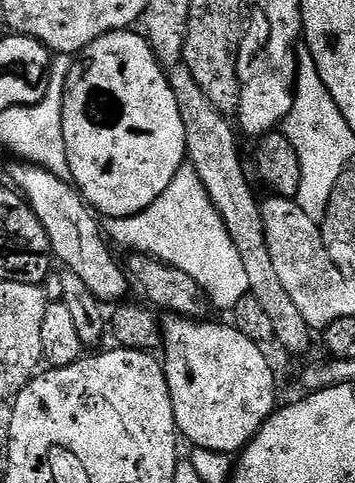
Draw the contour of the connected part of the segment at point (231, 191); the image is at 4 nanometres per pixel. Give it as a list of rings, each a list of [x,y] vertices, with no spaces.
[[[175,65],[167,71],[167,76],[174,92],[174,100],[178,100],[178,112],[182,112],[182,128],[186,128],[187,161],[194,168],[194,172],[198,172],[198,180],[202,180],[214,208],[225,224],[230,240],[234,242],[234,248],[238,250],[238,256],[242,258],[249,291],[269,316],[275,341],[279,344],[281,342],[292,354],[304,354],[312,342],[308,335],[311,334],[310,328],[306,320],[302,320],[298,308],[294,308],[294,300],[290,300],[286,288],[282,288],[282,280],[278,280],[278,272],[274,272],[274,266],[270,264],[264,225],[260,219],[261,205],[258,198],[256,202],[251,188],[248,187],[248,178],[244,175],[244,166],[240,163],[239,152],[236,151],[237,131],[233,123],[219,110],[215,110],[210,100],[206,100],[206,96],[198,88],[198,82],[194,80],[194,76],[190,76],[187,66]]]

